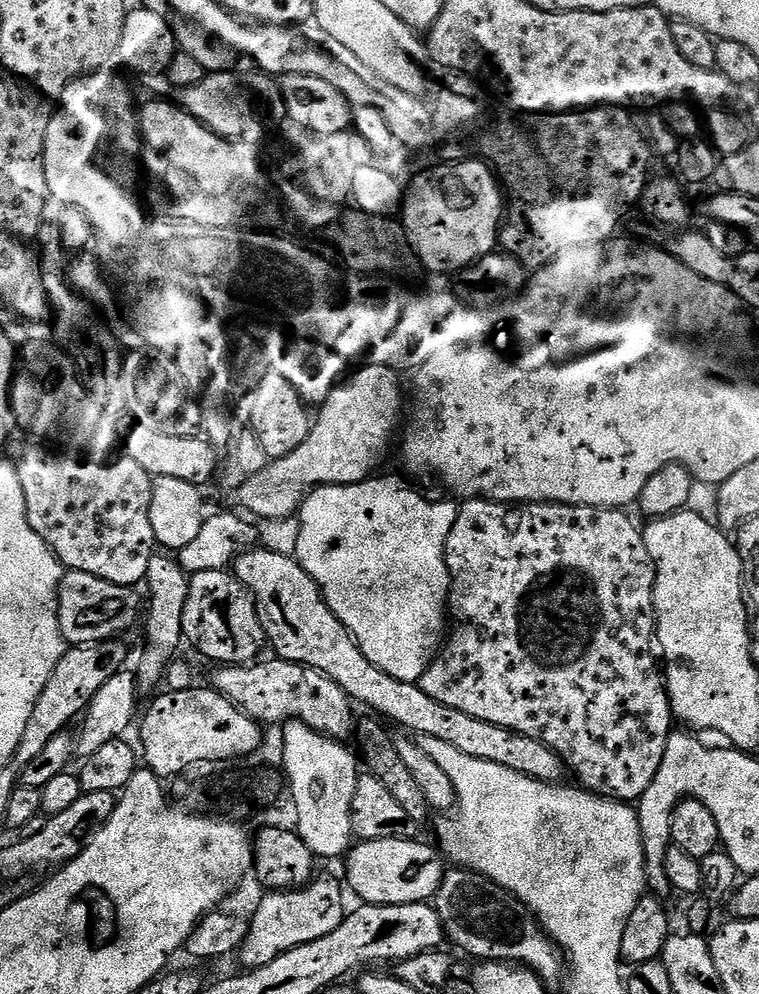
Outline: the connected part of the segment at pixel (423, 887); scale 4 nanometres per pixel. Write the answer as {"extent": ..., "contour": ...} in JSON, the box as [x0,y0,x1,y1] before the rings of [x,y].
{"extent":[347,839,446,904],"contour":[[[419,839],[410,840],[362,840],[353,843],[347,857],[348,884],[347,887],[357,892],[365,904],[422,904],[431,901],[446,871],[444,856],[430,843],[419,844]]]}

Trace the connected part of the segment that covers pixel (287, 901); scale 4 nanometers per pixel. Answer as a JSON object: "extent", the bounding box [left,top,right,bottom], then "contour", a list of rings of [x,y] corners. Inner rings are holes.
{"extent":[238,879,346,969],"contour":[[[313,879],[307,888],[291,892],[268,890],[263,893],[264,897],[261,898],[256,913],[250,916],[248,936],[238,953],[241,969],[266,966],[266,962],[274,962],[274,958],[303,944],[318,942],[318,938],[326,938],[326,934],[331,934],[333,930],[338,930],[338,926],[342,926],[346,915],[345,889],[342,884],[340,889],[336,880],[320,879]]]}

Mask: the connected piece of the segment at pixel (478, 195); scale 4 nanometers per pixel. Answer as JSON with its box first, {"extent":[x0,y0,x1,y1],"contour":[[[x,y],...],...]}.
{"extent":[402,158,506,272],"contour":[[[469,158],[456,163],[441,163],[441,168],[432,168],[407,185],[402,209],[402,227],[408,234],[408,243],[432,272],[461,272],[482,256],[497,251],[500,225],[506,215],[506,196],[502,191],[497,173],[483,159]]]}

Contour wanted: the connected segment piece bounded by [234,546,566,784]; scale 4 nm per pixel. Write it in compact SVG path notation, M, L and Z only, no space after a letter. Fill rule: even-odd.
M257 546L240 553L234 561L234 574L246 586L260 610L260 621L270 648L281 660L305 664L330 677L357 705L373 708L380 718L393 720L405 733L417 737L429 736L470 754L470 758L482 758L482 762L494 762L494 766L506 766L518 774L526 774L547 784L563 781L566 776L564 761L550 746L538 742L538 738L526 738L514 730L494 726L494 722L482 722L463 710L454 710L438 702L422 690L419 683L396 680L386 674L356 645L356 639L347 626L330 610L320 588L306 574L300 561L286 554L274 554L274 550Z

